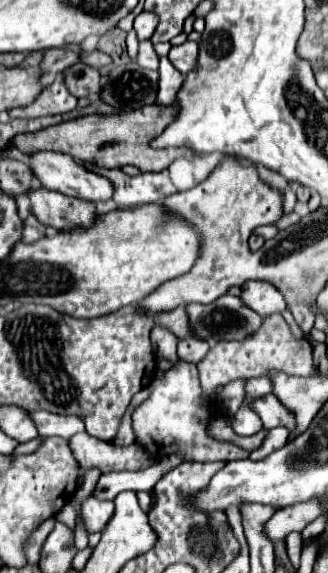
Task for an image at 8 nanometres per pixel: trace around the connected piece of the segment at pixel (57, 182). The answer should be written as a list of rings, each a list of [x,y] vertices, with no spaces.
[[[40,152],[30,156],[34,176],[48,190],[88,200],[88,202],[106,202],[112,200],[114,186],[108,178],[88,172],[74,158],[60,152]]]

